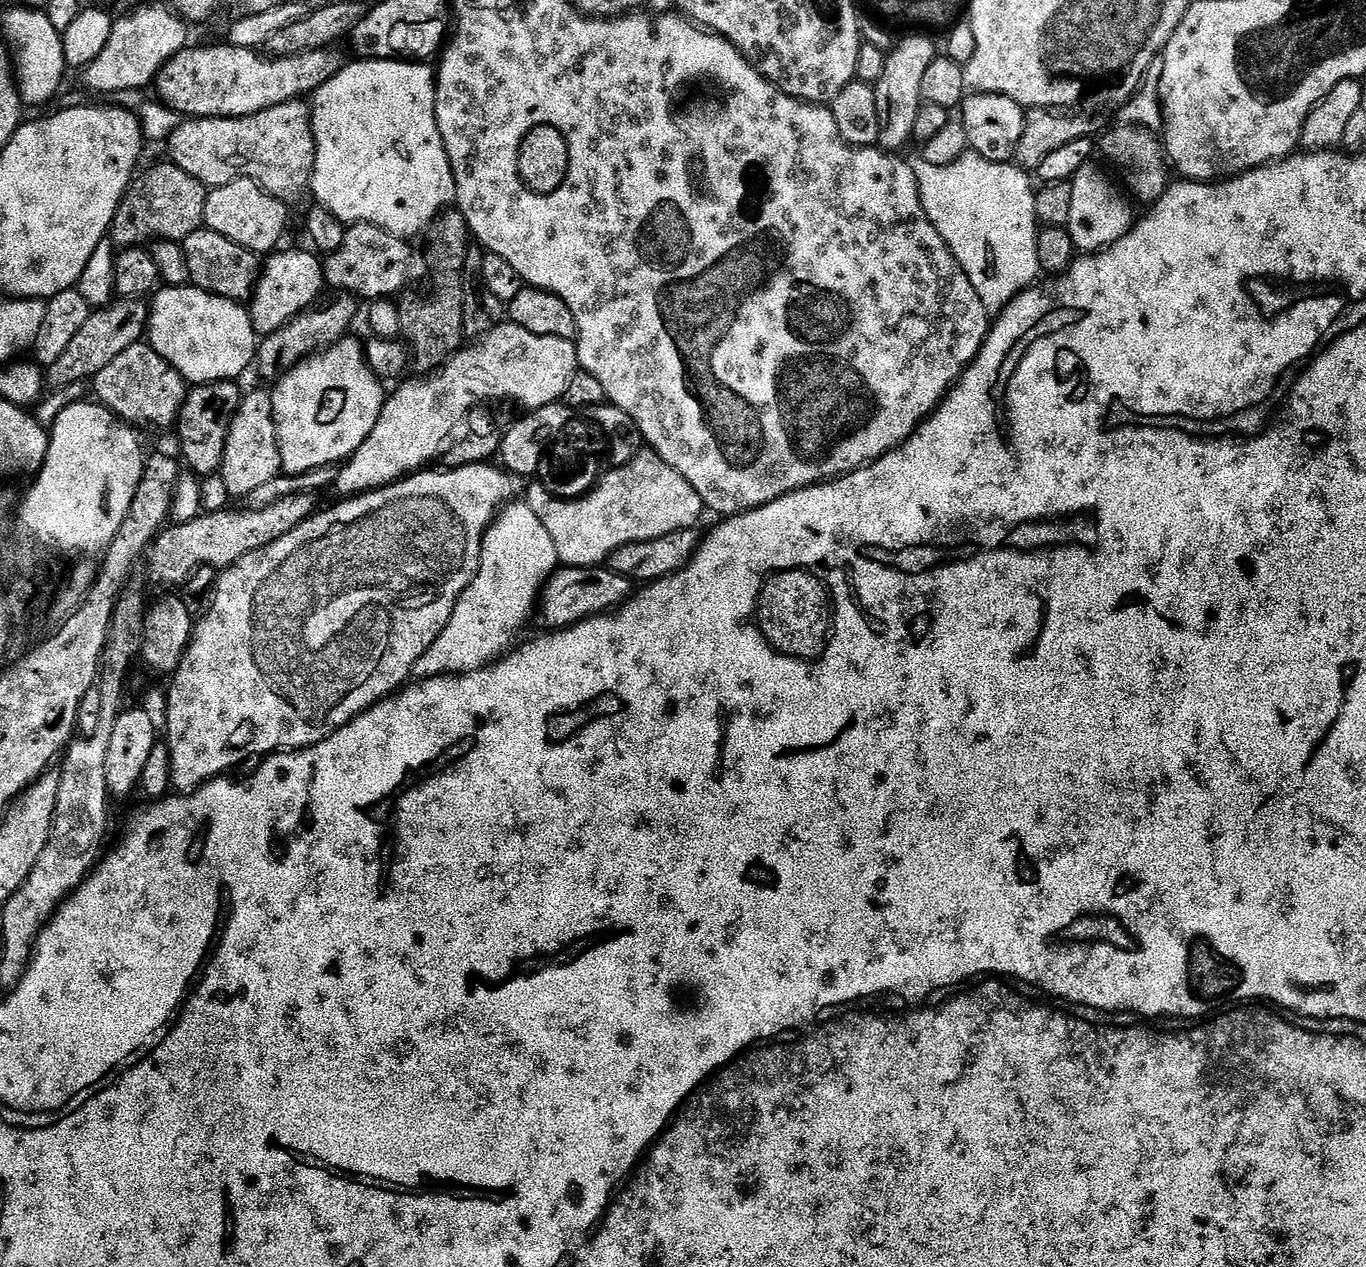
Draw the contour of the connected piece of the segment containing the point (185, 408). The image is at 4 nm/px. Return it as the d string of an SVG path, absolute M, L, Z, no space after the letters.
M235 380L198 384L184 397L184 404L180 407L180 418L174 425L174 432L180 435L179 455L182 460L184 455L183 463L186 468L188 463L189 470L197 472L197 477L214 476L220 471L228 431L242 399L240 386Z

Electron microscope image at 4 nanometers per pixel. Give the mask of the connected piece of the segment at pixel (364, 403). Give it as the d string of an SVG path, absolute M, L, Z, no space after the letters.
M345 338L326 351L309 356L275 381L273 388L276 389L271 389L270 395L278 434L280 467L285 473L289 472L290 475L300 478L316 469L339 465L347 461L349 456L353 456L362 446L362 442L366 442L370 430L374 430L384 409L385 385L370 370L365 345L352 339Z

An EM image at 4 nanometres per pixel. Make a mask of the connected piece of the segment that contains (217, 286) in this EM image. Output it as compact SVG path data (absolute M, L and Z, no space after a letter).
M206 227L187 236L182 241L182 247L186 254L186 266L190 266L190 281L195 287L237 302L251 301L262 267L257 253L238 246L238 242L230 242L230 238L222 238L222 234Z

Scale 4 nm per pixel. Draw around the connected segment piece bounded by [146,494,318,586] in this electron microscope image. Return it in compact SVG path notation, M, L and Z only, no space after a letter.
M284 494L273 505L262 510L252 510L244 506L240 508L241 512L206 512L196 514L193 520L188 520L185 524L173 523L157 534L156 541L147 551L147 575L150 580L152 575L156 584L183 586L191 576L196 575L201 566L223 570L238 562L238 558L254 550L262 550L270 546L270 542L278 542L278 538L290 534L290 530L294 530L305 520L313 519L317 508L318 505L308 496Z

